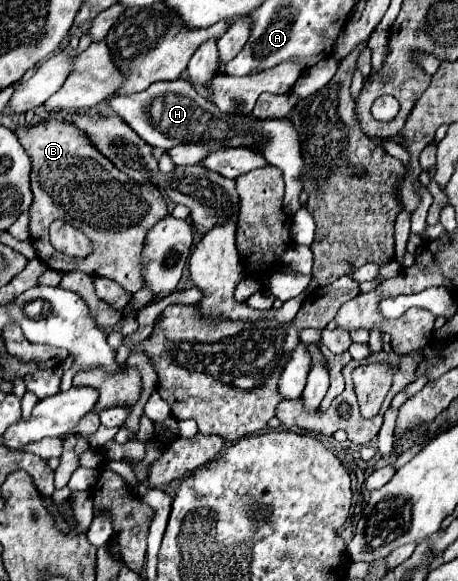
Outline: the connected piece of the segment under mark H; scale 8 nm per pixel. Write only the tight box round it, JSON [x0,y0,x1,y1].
[110,81,304,215]

